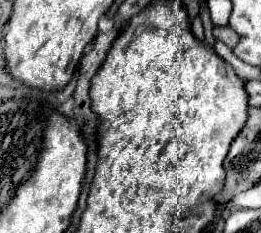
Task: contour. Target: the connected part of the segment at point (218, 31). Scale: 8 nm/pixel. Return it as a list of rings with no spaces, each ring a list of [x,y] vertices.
[[[224,26],[224,28],[212,28],[212,34],[214,34],[214,38],[226,42],[230,48],[234,48],[234,46],[240,42],[240,36],[238,36],[230,26]]]

